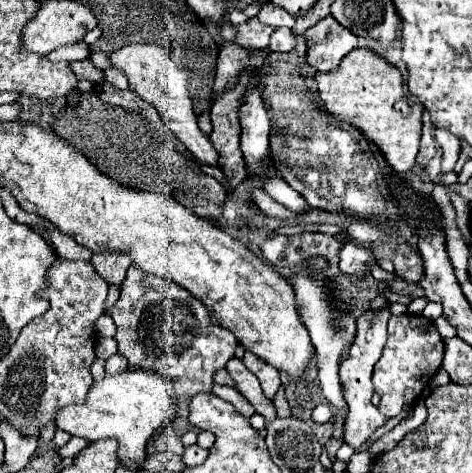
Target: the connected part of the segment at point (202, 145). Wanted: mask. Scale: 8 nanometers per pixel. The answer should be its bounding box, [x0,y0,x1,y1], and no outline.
[111,44,219,168]

